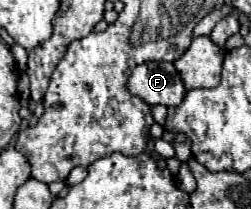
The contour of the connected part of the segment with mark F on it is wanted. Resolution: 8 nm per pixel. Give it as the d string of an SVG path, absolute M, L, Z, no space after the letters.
M143 62L135 66L127 80L127 90L149 106L177 106L185 96L179 72L171 62Z

